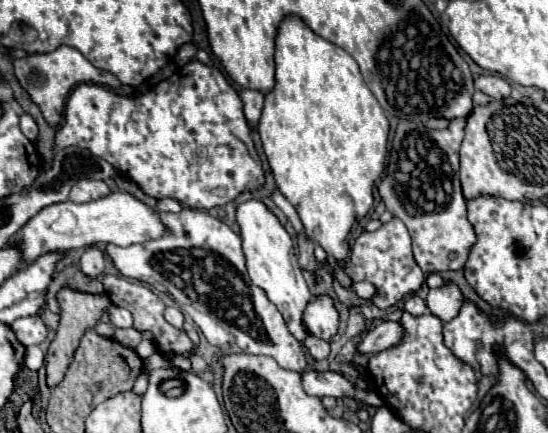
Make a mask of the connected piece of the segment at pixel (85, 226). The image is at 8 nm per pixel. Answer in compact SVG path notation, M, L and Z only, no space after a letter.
M118 191L90 203L64 201L44 207L20 229L18 245L22 249L24 263L28 265L32 263L32 259L48 251L70 251L76 247L90 247L96 243L114 243L126 247L132 243L144 243L148 239L164 237L166 233L168 229L162 223L158 209L148 207L130 193Z

